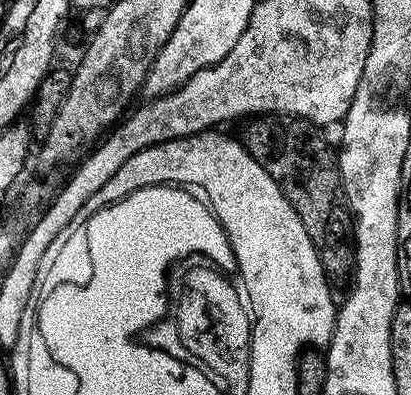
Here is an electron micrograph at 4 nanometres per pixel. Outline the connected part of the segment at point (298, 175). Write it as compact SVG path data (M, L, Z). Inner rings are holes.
M257 116L252 119L243 145L258 164L276 179L285 199L295 208L303 228L321 255L325 276L334 287L350 285L355 261L355 242L351 237L353 215L345 200L338 155L329 147L322 131L306 118Z

